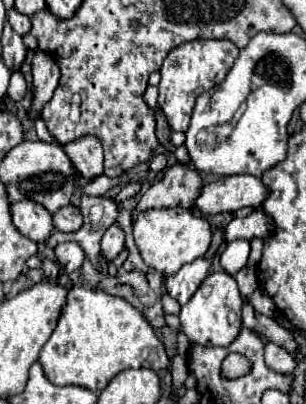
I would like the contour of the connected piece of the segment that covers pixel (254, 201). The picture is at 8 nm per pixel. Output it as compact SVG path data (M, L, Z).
M235 174L205 184L195 206L203 214L223 214L245 206L261 208L265 196L269 196L269 188L265 188L263 180L249 174Z

